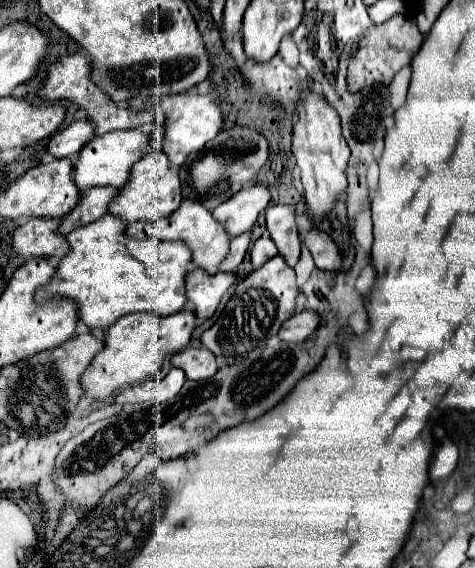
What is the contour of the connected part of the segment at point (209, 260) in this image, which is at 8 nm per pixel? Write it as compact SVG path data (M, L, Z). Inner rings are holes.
M183 200L181 206L177 208L177 212L173 212L169 218L157 220L157 222L135 222L135 224L127 224L127 236L129 238L159 238L159 240L181 240L185 242L185 246L189 246L191 254L193 254L193 264L209 274L217 272L217 266L223 262L223 258L229 252L229 242L231 238L227 236L225 228L221 222L217 222L211 212L201 204L201 202L193 202L193 200Z

